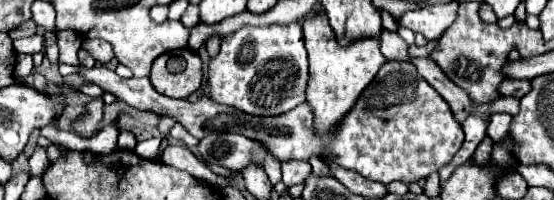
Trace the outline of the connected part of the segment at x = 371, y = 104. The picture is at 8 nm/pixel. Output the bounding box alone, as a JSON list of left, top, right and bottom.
[74,62,462,184]

